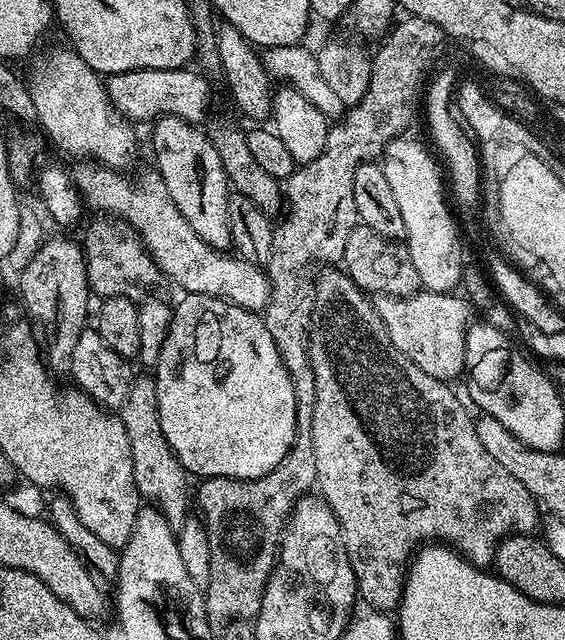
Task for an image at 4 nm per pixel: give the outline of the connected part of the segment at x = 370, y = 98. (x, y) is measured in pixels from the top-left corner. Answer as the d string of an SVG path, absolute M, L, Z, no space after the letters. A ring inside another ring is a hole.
M405 16L384 35L381 47L378 48L377 54L372 55L373 63L371 64L371 84L367 84L367 92L363 92L363 100L359 100L354 106L346 109L343 117L340 120L334 121L327 132L327 144L323 144L323 152L319 152L319 156L315 156L315 160L298 165L294 169L293 175L290 178L284 179L283 182L283 198L287 203L287 209L284 211L285 219L281 223L273 226L273 235L271 236L271 250L267 261L267 273L269 276L269 302L263 311L265 319L265 327L267 332L271 332L271 336L275 340L275 348L279 348L279 356L283 360L283 368L287 368L287 372L291 376L291 384L295 388L295 404L297 405L297 439L293 441L293 447L287 452L287 456L283 456L281 463L276 466L271 472L267 472L258 478L207 478L200 483L201 487L196 487L195 490L195 506L199 511L199 517L205 524L205 535L211 544L211 580L209 581L209 589L204 591L205 595L205 611L209 613L210 623L225 624L233 620L253 620L256 619L259 608L263 604L263 592L265 585L268 584L269 578L273 575L273 567L276 566L281 548L281 536L285 533L285 527L295 509L295 503L301 498L306 497L316 487L317 473L315 472L315 448L311 446L311 424L315 416L315 372L311 372L311 360L309 359L309 332L311 329L311 319L315 314L315 303L319 298L319 290L315 283L319 278L319 269L317 266L324 267L326 264L337 264L343 259L343 248L347 248L347 236L351 236L351 232L359 225L354 195L354 179L356 169L363 162L372 162L380 159L385 152L385 145L393 141L394 138L402 137L406 133L405 130L413 122L413 117L418 117L419 103L423 98L423 87L427 82L427 75L434 69L433 61L440 56L445 50L447 39L443 31L439 28L439 24L431 24L431 20L423 20L422 18L414 18Z

